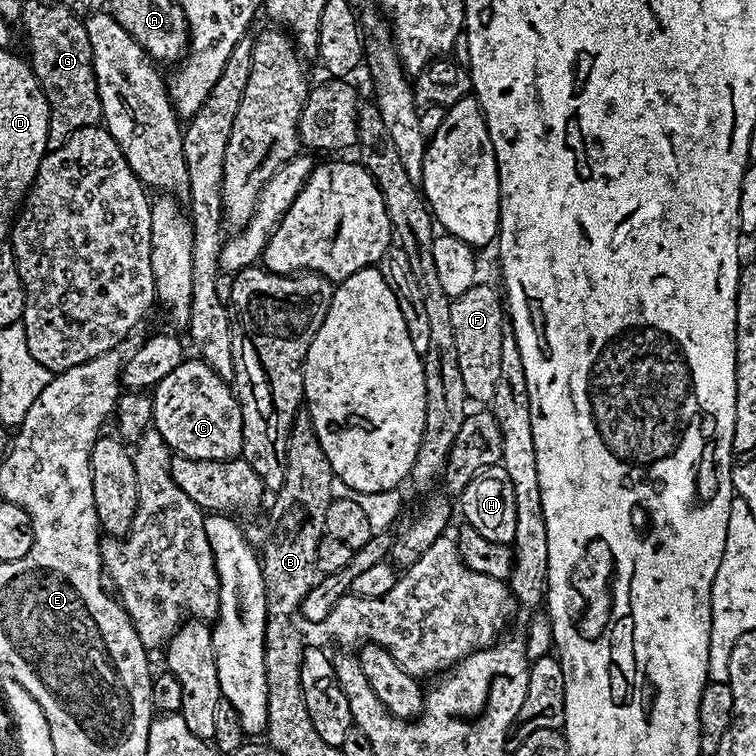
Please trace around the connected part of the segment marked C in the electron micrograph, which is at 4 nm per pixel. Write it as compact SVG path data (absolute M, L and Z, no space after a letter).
M186 358L151 393L151 427L177 456L235 460L242 453L242 410L229 381L199 358Z

